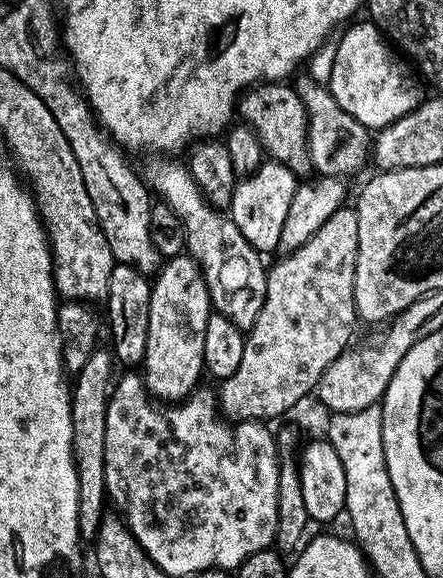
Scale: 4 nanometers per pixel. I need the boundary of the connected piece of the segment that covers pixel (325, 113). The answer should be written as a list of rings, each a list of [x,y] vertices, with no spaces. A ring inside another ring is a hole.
[[[303,76],[296,82],[296,89],[300,100],[306,109],[308,116],[308,136],[306,137],[306,147],[310,153],[310,164],[313,173],[318,176],[336,177],[343,180],[349,179],[349,174],[354,174],[361,168],[372,154],[372,134],[365,126],[361,126],[356,119],[348,116],[344,108],[336,104],[336,96],[332,96],[329,85],[314,81],[309,76]]]

